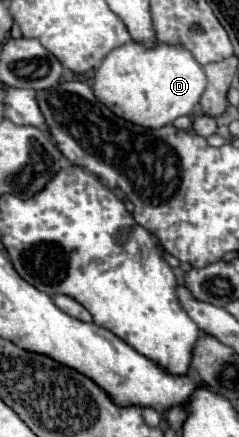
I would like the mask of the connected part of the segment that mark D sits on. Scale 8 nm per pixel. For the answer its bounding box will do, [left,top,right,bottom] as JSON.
[93,42,207,128]

